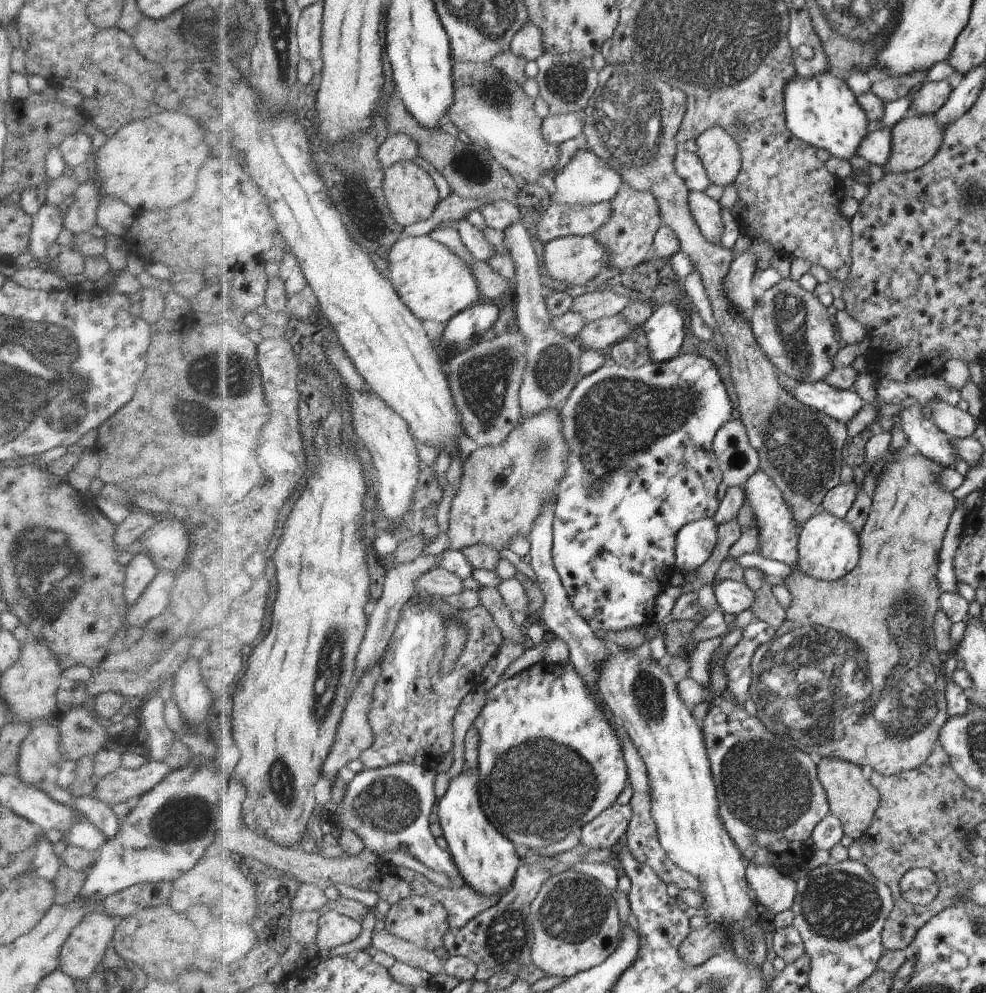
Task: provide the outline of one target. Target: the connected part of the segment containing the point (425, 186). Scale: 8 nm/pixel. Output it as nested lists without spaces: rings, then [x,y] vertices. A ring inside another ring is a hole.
[[[414,161],[400,162],[385,170],[384,193],[388,206],[398,224],[403,227],[416,224],[422,220],[430,220],[436,214],[442,198],[438,183],[434,180],[429,170]]]

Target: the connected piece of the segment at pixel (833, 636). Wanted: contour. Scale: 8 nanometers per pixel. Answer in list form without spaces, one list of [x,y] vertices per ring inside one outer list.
[[[899,449],[888,451],[887,454],[890,460],[888,464],[884,464],[886,468],[880,472],[878,482],[875,482],[875,495],[871,498],[870,513],[863,529],[859,532],[861,556],[856,568],[844,578],[835,581],[812,578],[801,572],[798,564],[791,568],[790,576],[784,578],[784,585],[790,592],[793,602],[790,602],[790,606],[785,609],[784,622],[775,629],[776,637],[758,648],[751,666],[754,679],[749,688],[750,698],[756,704],[757,718],[761,719],[761,722],[772,729],[777,736],[793,744],[794,748],[810,752],[810,758],[818,758],[818,764],[822,756],[839,758],[859,767],[872,766],[874,771],[884,776],[917,769],[924,764],[933,753],[938,743],[938,734],[941,733],[942,726],[949,718],[944,678],[947,656],[938,650],[934,618],[937,617],[936,612],[942,610],[942,578],[938,578],[938,574],[942,574],[942,550],[946,550],[946,534],[950,534],[950,522],[954,522],[954,514],[958,514],[958,498],[953,495],[953,492],[944,490],[938,484],[938,476],[943,470],[938,462],[920,454],[920,451],[908,454]]]

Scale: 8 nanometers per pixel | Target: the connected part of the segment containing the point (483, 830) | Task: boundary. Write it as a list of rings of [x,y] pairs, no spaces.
[[[464,768],[452,780],[448,794],[439,801],[436,819],[441,823],[444,836],[449,842],[448,848],[470,890],[482,896],[501,896],[506,893],[513,885],[520,860],[512,840],[492,826],[485,810],[482,810],[480,775],[477,772],[468,772]]]

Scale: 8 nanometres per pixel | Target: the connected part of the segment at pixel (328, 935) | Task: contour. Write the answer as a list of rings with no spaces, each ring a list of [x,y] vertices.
[[[325,910],[320,918],[318,937],[319,950],[330,950],[343,944],[348,944],[362,934],[362,922],[340,914],[337,911]]]

